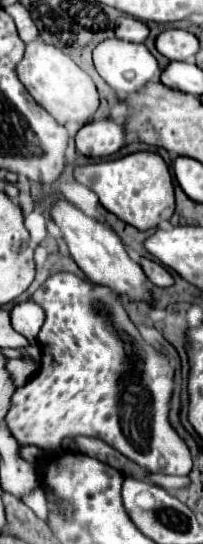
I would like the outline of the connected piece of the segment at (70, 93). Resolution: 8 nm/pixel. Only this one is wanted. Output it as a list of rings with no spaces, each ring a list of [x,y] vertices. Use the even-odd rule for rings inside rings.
[[[33,40],[25,44],[25,56],[17,64],[17,76],[27,88],[27,92],[59,120],[63,126],[81,126],[85,124],[99,106],[99,96],[93,80],[59,48],[43,42]]]

